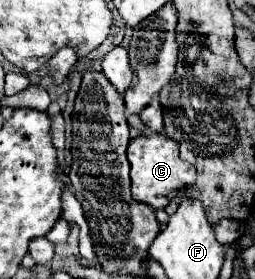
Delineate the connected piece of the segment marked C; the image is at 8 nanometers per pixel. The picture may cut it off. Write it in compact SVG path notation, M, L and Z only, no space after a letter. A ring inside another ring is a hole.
M143 133L135 137L127 147L127 159L131 163L131 191L135 201L143 201L153 209L165 207L167 197L179 187L195 183L195 165L179 157L179 145L175 139L169 139L163 133Z

